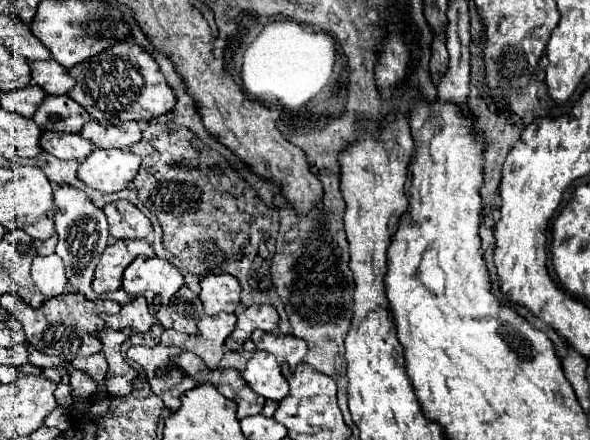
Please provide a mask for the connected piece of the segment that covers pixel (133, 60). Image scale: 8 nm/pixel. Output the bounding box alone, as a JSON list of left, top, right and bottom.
[69,42,177,124]

